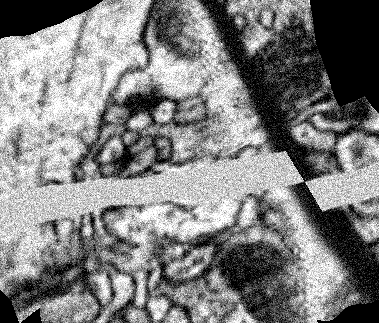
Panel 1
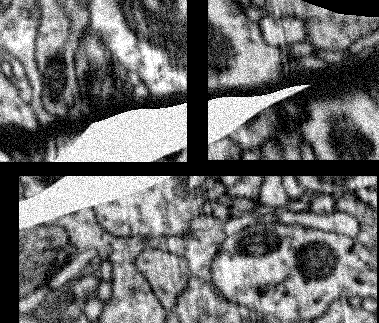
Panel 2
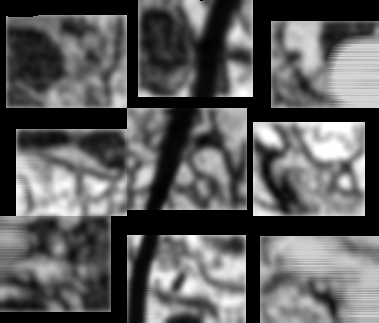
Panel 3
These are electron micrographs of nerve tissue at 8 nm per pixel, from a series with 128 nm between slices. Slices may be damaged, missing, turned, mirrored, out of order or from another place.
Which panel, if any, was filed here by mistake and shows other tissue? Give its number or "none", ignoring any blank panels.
none

